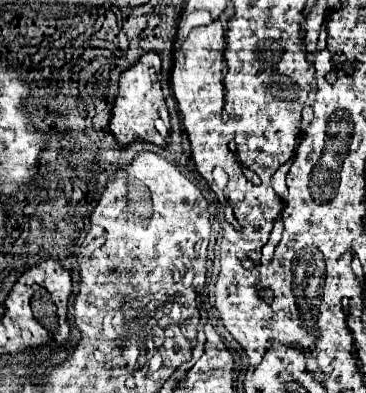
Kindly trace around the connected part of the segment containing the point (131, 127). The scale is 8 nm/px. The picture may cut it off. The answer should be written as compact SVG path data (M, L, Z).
M146 52L134 66L124 70L118 80L118 94L114 98L114 108L110 116L110 132L116 136L120 144L130 144L134 140L154 142L158 146L166 146L170 142L168 134L160 134L154 128L154 120L162 118L168 128L168 110L160 90L160 56L156 52Z

